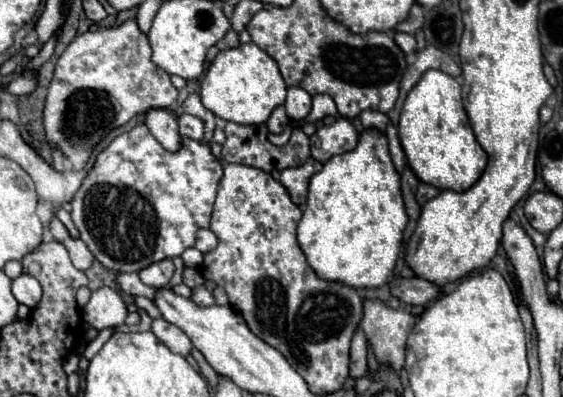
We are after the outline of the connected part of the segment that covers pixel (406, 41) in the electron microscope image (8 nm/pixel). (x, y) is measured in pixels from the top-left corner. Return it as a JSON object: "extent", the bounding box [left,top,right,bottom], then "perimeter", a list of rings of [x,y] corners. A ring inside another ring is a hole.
{"extent":[394,33,416,53],"perimeter":[[[394,33],[394,41],[404,53],[412,53],[416,49],[416,39],[410,33]]]}

